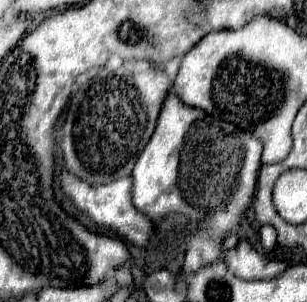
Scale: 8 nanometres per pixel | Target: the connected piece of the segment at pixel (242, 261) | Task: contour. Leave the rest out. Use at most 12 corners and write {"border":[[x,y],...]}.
{"border":[[248,239],[228,253],[240,279],[272,279],[290,267],[258,253]]}

